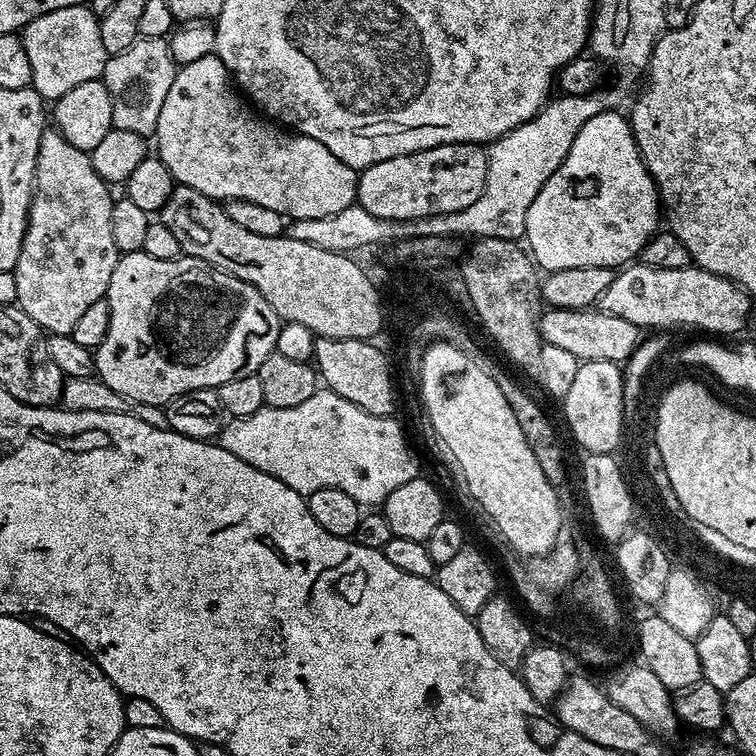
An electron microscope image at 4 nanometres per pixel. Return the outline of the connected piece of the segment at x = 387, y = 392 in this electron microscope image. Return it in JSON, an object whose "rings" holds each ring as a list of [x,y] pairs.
{"rings":[[[326,340],[316,341],[314,357],[318,376],[326,383],[327,391],[337,392],[342,398],[354,402],[362,410],[375,416],[392,416],[396,408],[396,388],[392,385],[392,368],[380,348],[367,340]]]}

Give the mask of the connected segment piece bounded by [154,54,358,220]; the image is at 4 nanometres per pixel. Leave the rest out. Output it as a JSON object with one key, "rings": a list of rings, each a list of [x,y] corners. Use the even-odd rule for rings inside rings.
{"rings":[[[215,54],[177,67],[174,82],[166,94],[166,102],[162,102],[162,114],[158,114],[158,126],[154,133],[154,141],[160,147],[160,160],[170,170],[176,184],[190,186],[217,202],[254,202],[292,220],[326,218],[326,214],[338,214],[338,210],[346,210],[351,204],[357,203],[357,169],[334,158],[334,154],[330,154],[322,142],[293,134],[261,118],[249,107],[245,97],[238,92],[236,96],[235,91],[232,73]]]}

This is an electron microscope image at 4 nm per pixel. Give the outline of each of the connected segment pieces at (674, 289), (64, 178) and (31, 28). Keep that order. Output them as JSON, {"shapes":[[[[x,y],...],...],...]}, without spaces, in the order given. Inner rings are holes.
{"shapes":[[[[633,262],[617,271],[609,288],[601,294],[599,307],[618,318],[626,318],[626,322],[634,322],[641,330],[668,330],[664,328],[701,328],[701,333],[721,332],[728,336],[731,332],[740,332],[748,315],[752,312],[753,297],[749,296],[740,285],[727,276],[710,274],[706,270],[689,266],[682,270],[658,270],[639,262]]],[[[45,127],[42,142],[38,142],[36,187],[32,190],[28,229],[15,271],[18,282],[16,304],[45,333],[54,336],[71,334],[85,310],[108,295],[110,274],[114,274],[114,266],[122,255],[114,246],[114,234],[110,234],[110,210],[114,203],[111,191],[108,181],[94,170],[89,153],[78,150],[78,146],[70,146],[55,127]]],[[[84,2],[34,18],[22,29],[22,39],[26,58],[30,58],[31,87],[48,102],[70,94],[70,90],[82,86],[82,82],[101,79],[108,64],[109,54],[106,46],[102,46],[100,16]]]]}

